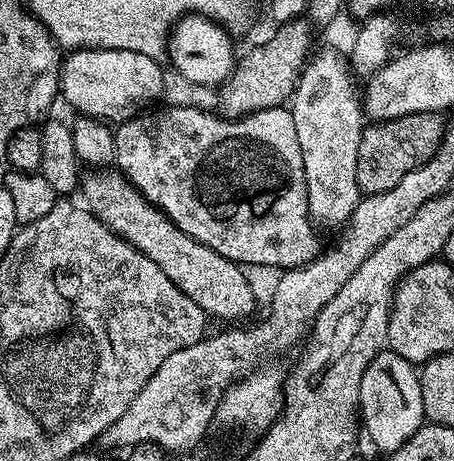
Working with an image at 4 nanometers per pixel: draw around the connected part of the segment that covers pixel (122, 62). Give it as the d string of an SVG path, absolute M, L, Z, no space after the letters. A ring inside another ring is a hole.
M78 48L64 57L61 65L60 95L74 108L74 113L91 116L98 120L120 122L138 115L152 100L161 96L165 88L165 76L161 73L162 65L152 60L147 54L135 50L107 50L106 48Z

